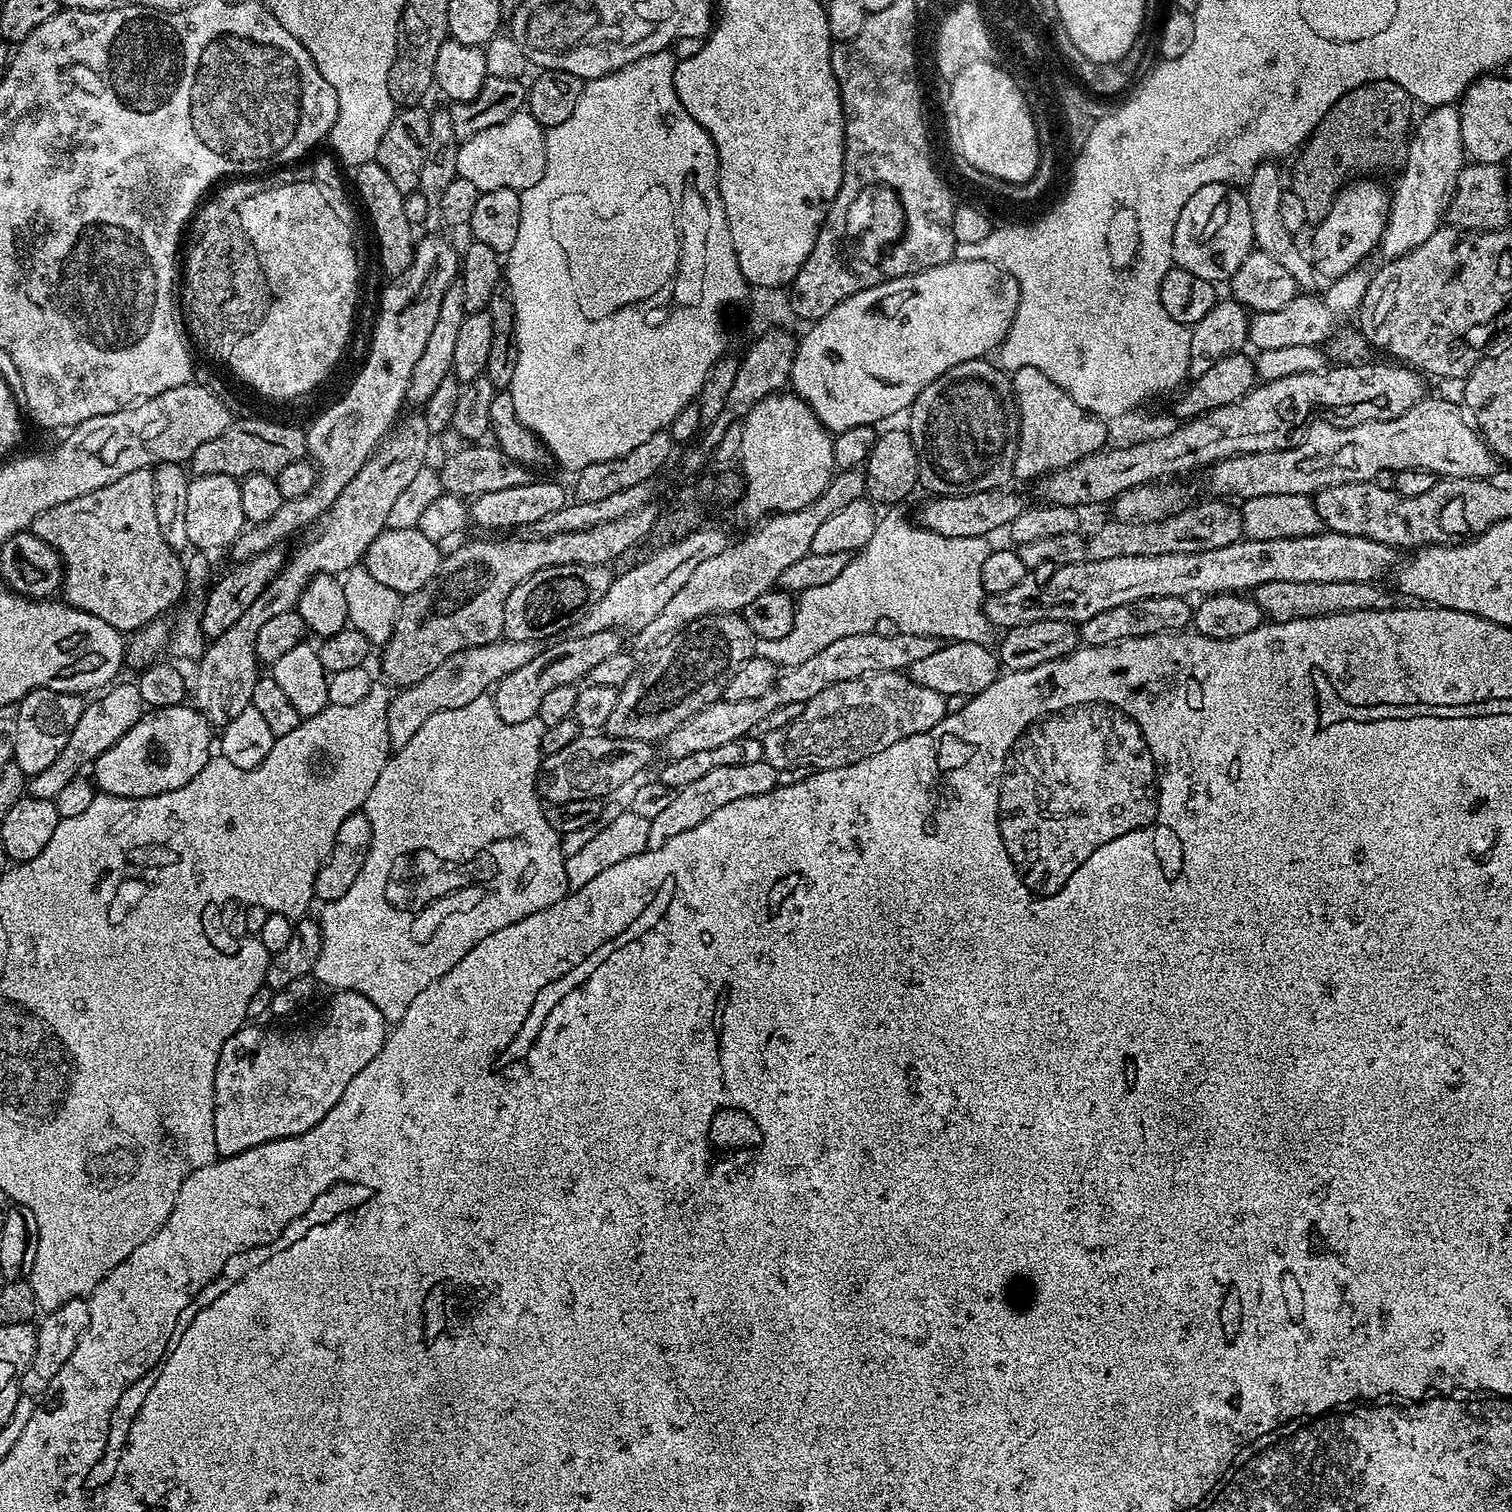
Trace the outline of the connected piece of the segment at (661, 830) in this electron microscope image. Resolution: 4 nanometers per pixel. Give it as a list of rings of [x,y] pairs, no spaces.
[[[746,762],[746,766],[718,766],[710,770],[703,778],[690,782],[690,786],[682,786],[673,791],[670,806],[658,813],[658,818],[649,822],[649,842],[647,850],[658,850],[686,830],[694,830],[698,822],[706,822],[714,810],[726,806],[729,802],[738,802],[738,798],[758,798],[758,794],[770,794],[778,786],[778,769],[770,766],[770,762]]]

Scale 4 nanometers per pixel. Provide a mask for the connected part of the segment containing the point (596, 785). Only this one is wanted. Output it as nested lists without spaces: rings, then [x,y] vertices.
[[[581,734],[562,750],[541,759],[540,777],[536,779],[540,799],[548,804],[600,800],[619,788],[627,789],[637,779],[635,776],[639,772],[651,766],[654,756],[652,748],[653,745],[646,740],[614,738],[607,734]]]

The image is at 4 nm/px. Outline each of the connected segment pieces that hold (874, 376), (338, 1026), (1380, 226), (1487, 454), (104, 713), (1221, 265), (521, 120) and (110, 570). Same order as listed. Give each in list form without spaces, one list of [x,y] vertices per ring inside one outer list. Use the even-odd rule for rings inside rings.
[[[950,259],[924,272],[888,280],[846,298],[830,314],[815,321],[804,337],[799,337],[791,391],[808,403],[833,434],[850,430],[850,426],[879,425],[879,420],[911,409],[924,387],[946,374],[946,370],[967,360],[987,357],[991,348],[999,349],[1012,328],[1019,305],[1016,279],[1005,268],[990,262]]]
[[[337,991],[333,996],[336,997],[325,1006],[320,1020],[305,1028],[245,1026],[226,1038],[214,1074],[214,1146],[217,1157],[242,1154],[254,1146],[297,1136],[318,1126],[318,1122],[334,1110],[338,1098],[346,1094],[346,1086],[350,1086],[354,1074],[358,1074],[358,1070],[362,1070],[362,1066],[382,1050],[390,1028],[378,1006],[357,992]]]
[[[1356,178],[1345,183],[1330,206],[1330,214],[1315,225],[1310,259],[1319,275],[1320,272],[1327,278],[1346,275],[1361,267],[1365,263],[1363,260],[1380,247],[1387,222],[1390,192],[1378,181],[1364,179],[1368,178]]]
[[[1425,398],[1410,406],[1406,414],[1389,420],[1371,420],[1349,428],[1309,423],[1302,439],[1288,448],[1231,456],[1211,465],[1206,472],[1209,493],[1216,498],[1237,496],[1240,502],[1274,494],[1311,497],[1330,486],[1375,481],[1378,470],[1398,473],[1411,468],[1428,468],[1437,478],[1495,477],[1498,457],[1457,408],[1448,400]]]
[[[135,683],[119,684],[109,687],[100,694],[105,696],[98,697],[93,704],[92,701],[85,703],[84,712],[80,716],[80,721],[74,726],[66,746],[62,746],[58,758],[54,758],[54,763],[46,766],[42,774],[29,779],[27,795],[47,800],[56,799],[63,787],[75,776],[81,775],[92,761],[99,758],[110,746],[114,746],[114,742],[118,742],[118,738],[122,738],[122,734],[126,734],[126,730],[130,730],[130,726],[134,726],[134,722],[138,722],[138,718],[144,715],[146,705],[142,702],[142,694],[138,694]]]
[[[1207,184],[1202,190],[1194,190],[1190,202],[1182,206],[1178,214],[1178,226],[1174,226],[1172,235],[1172,262],[1175,267],[1190,270],[1198,278],[1206,278],[1213,282],[1231,281],[1232,275],[1246,262],[1246,258],[1254,250],[1254,224],[1250,222],[1250,206],[1248,197],[1239,187],[1227,184]]]
[[[527,110],[516,112],[498,126],[486,126],[486,130],[460,141],[456,174],[474,182],[480,193],[503,188],[522,193],[546,174],[545,131]]]
[[[152,468],[134,470],[134,474],[126,474],[126,478],[118,478],[118,482],[110,482],[110,486],[102,486],[90,494],[82,494],[82,498],[74,498],[70,502],[62,502],[50,510],[40,512],[38,518],[32,523],[31,531],[42,542],[46,542],[60,556],[60,561],[64,563],[64,579],[62,581],[63,599],[78,610],[86,610],[86,614],[94,614],[102,618],[102,622],[110,622],[121,634],[131,634],[142,626],[146,626],[150,621],[165,615],[171,604],[176,603],[180,595],[186,592],[186,564],[181,553],[175,552],[170,546],[166,546],[166,538],[162,538],[162,533],[158,530],[158,514],[154,514],[154,478]]]

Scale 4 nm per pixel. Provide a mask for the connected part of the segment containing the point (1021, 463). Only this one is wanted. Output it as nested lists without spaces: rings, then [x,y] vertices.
[[[1022,366],[1017,372],[1011,373],[1010,379],[1012,399],[1016,401],[1016,415],[1020,421],[1016,457],[1012,463],[1012,475],[1017,481],[1035,481],[1101,451],[1109,443],[1109,425],[1099,416],[1078,406],[1078,402],[1074,402],[1074,398],[1070,398],[1062,386],[1046,378],[1042,370],[1034,370],[1034,366]]]

